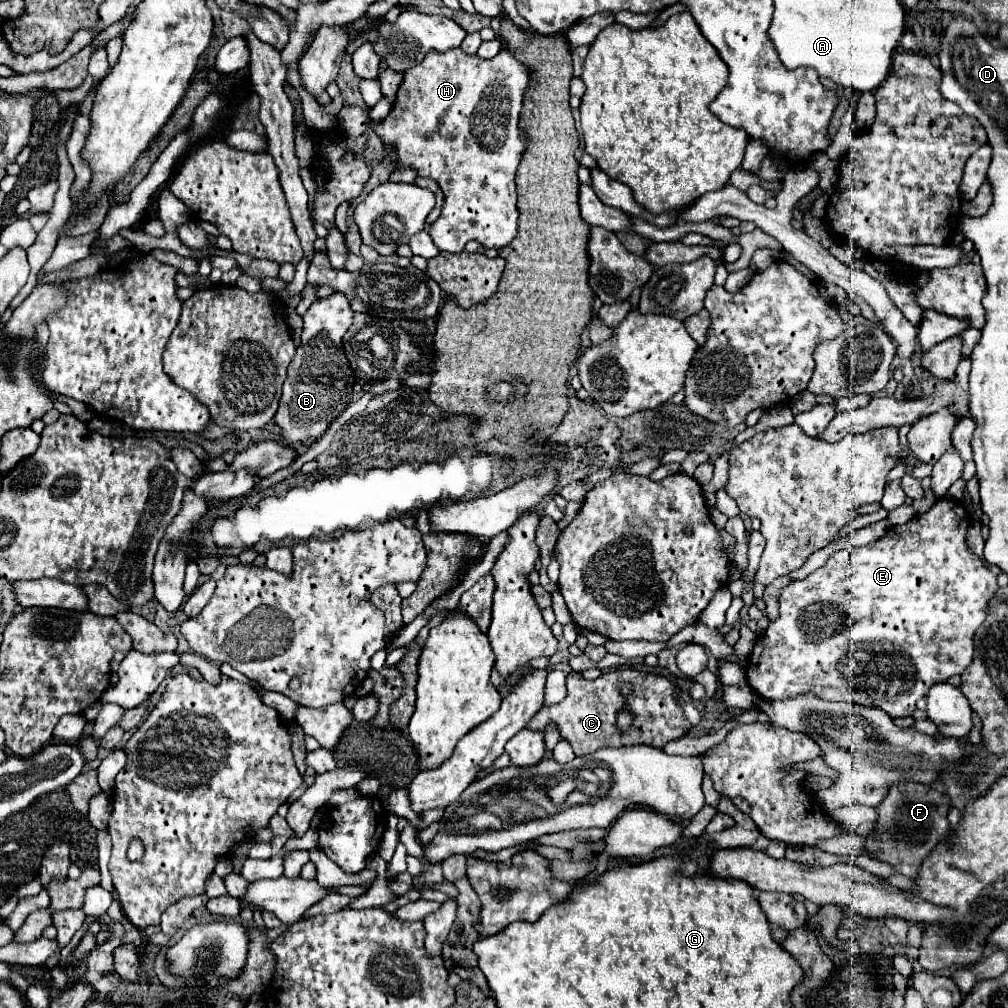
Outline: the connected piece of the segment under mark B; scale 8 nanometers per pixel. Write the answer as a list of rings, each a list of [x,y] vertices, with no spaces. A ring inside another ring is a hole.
[[[340,292],[332,294],[330,298],[318,300],[304,314],[302,344],[288,366],[280,406],[274,416],[274,424],[280,428],[280,434],[286,440],[286,444],[300,444],[310,448],[316,440],[320,440],[326,434],[328,426],[350,404],[354,390],[354,370],[350,368],[350,362],[344,356],[342,338],[352,326],[352,318],[354,312],[346,296]]]

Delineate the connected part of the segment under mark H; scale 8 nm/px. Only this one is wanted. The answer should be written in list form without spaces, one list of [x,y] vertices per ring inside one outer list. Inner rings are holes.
[[[460,48],[428,52],[416,68],[404,74],[394,108],[380,122],[372,120],[372,130],[384,148],[394,150],[394,170],[412,168],[418,176],[434,178],[444,192],[444,206],[438,220],[430,226],[430,236],[440,252],[460,254],[468,240],[478,240],[484,248],[504,248],[518,226],[516,210],[516,168],[526,152],[528,138],[520,130],[522,98],[530,82],[530,72],[512,52],[502,50],[490,60],[468,56]]]

